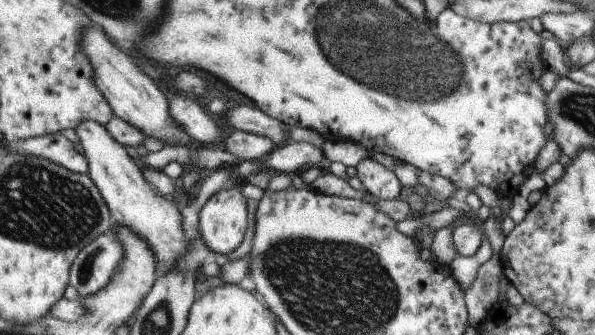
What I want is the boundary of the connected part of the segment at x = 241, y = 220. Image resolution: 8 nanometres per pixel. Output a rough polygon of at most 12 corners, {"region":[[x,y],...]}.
{"region":[[222,188],[199,212],[206,247],[230,255],[244,241],[248,204]]}

